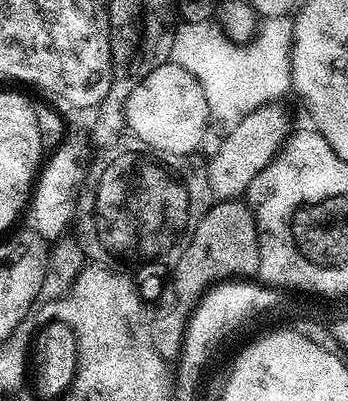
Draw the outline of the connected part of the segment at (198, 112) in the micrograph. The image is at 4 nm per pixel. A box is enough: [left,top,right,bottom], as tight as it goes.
[126,62,210,156]

